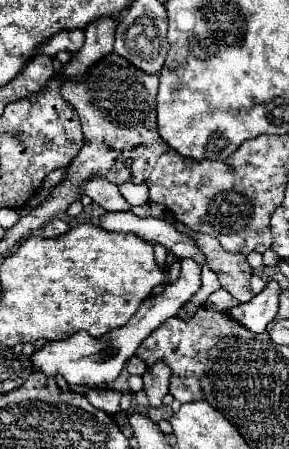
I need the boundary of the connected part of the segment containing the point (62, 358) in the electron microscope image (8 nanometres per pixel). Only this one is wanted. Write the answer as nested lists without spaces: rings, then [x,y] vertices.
[[[182,259],[180,261],[180,275],[176,281],[172,281],[162,293],[158,295],[150,295],[148,299],[144,299],[138,307],[138,311],[132,315],[132,319],[114,329],[108,331],[106,335],[94,339],[90,337],[86,331],[78,331],[76,335],[64,339],[64,341],[54,341],[54,343],[46,343],[40,351],[34,353],[32,361],[34,361],[34,369],[44,373],[46,377],[56,377],[58,373],[66,379],[68,385],[88,385],[88,387],[98,387],[102,383],[110,383],[114,381],[124,363],[136,353],[138,345],[144,341],[144,337],[148,337],[158,325],[162,325],[166,319],[174,317],[176,311],[200,289],[200,265],[192,259]]]

